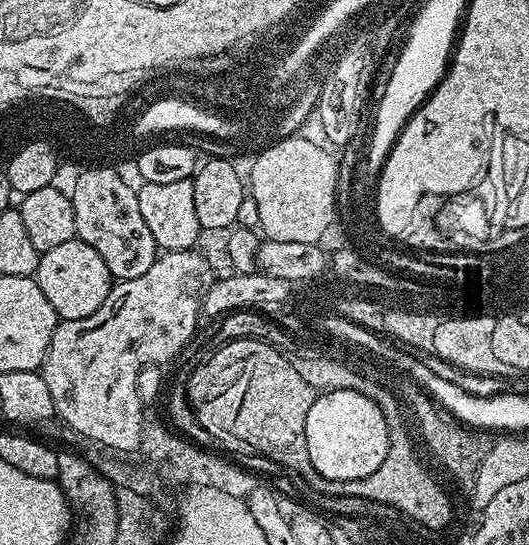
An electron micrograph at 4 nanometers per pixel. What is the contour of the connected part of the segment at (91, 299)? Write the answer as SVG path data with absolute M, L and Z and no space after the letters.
M78 238L61 242L61 246L42 253L33 278L41 286L41 294L49 298L49 306L53 306L59 320L89 318L89 314L93 314L93 310L97 310L101 302L109 298L113 283L109 266L105 266L101 254Z

